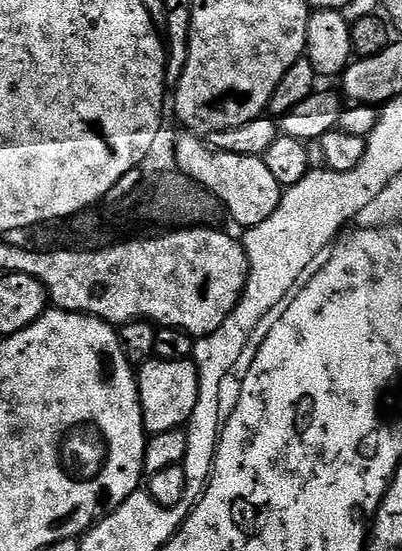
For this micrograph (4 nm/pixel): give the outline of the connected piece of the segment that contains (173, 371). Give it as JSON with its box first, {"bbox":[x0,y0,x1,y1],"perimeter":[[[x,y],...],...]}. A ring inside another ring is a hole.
{"bbox":[136,358,204,436],"perimeter":[[[151,358],[137,369],[136,375],[142,403],[142,417],[150,436],[164,434],[177,428],[185,429],[190,421],[195,419],[199,411],[197,408],[200,408],[200,393],[204,385],[198,378],[198,366],[193,359],[168,362]]]}

